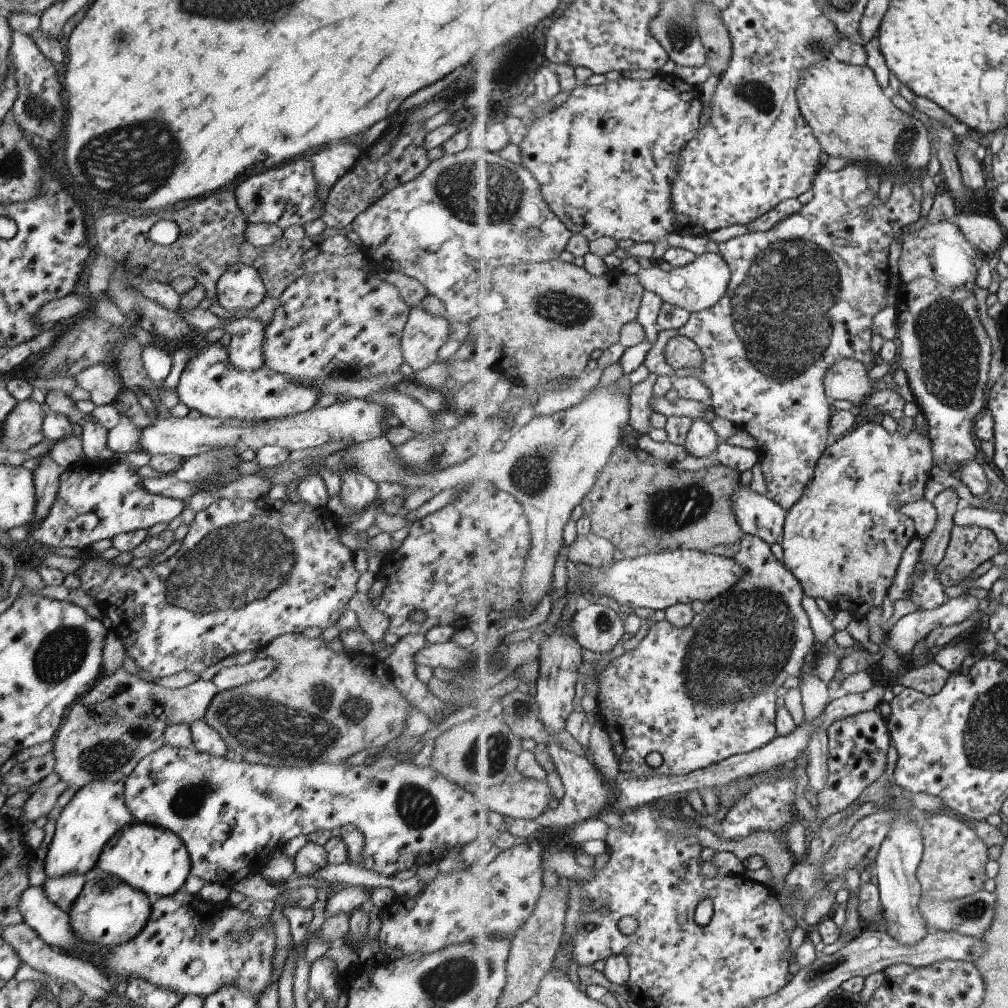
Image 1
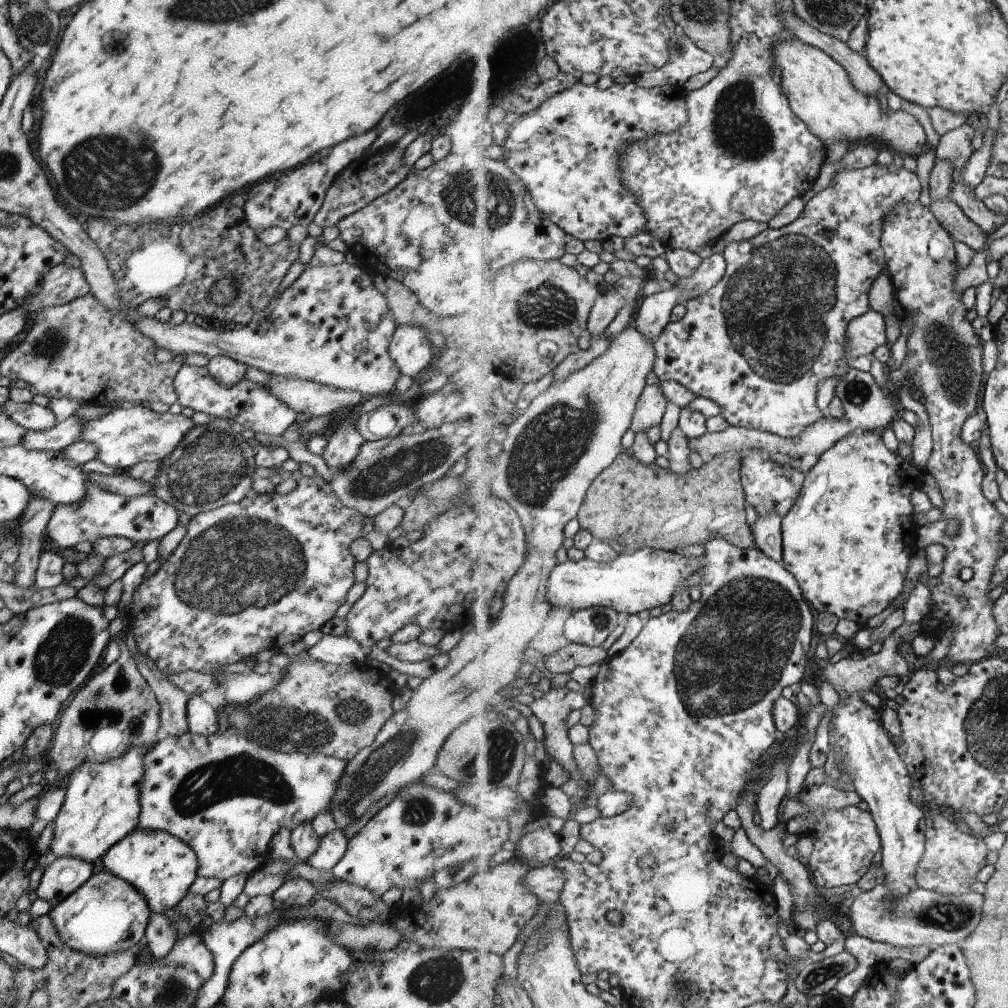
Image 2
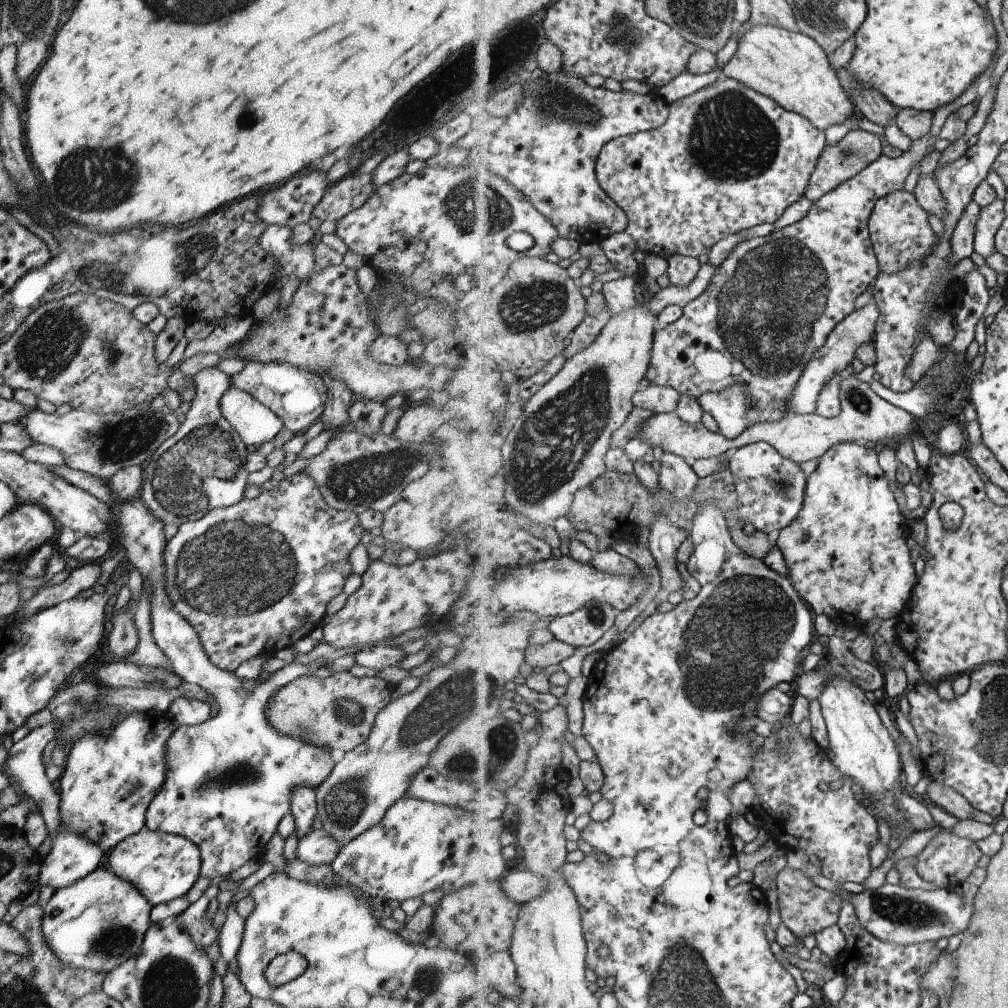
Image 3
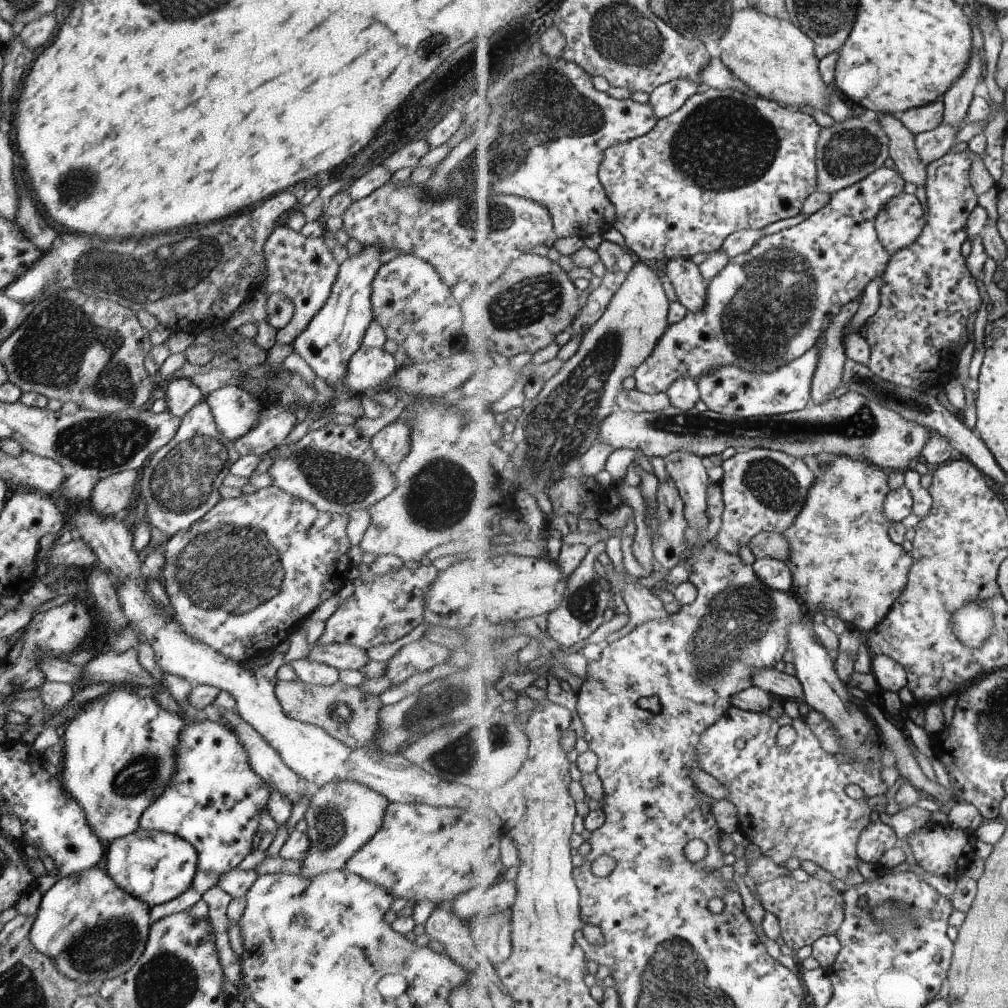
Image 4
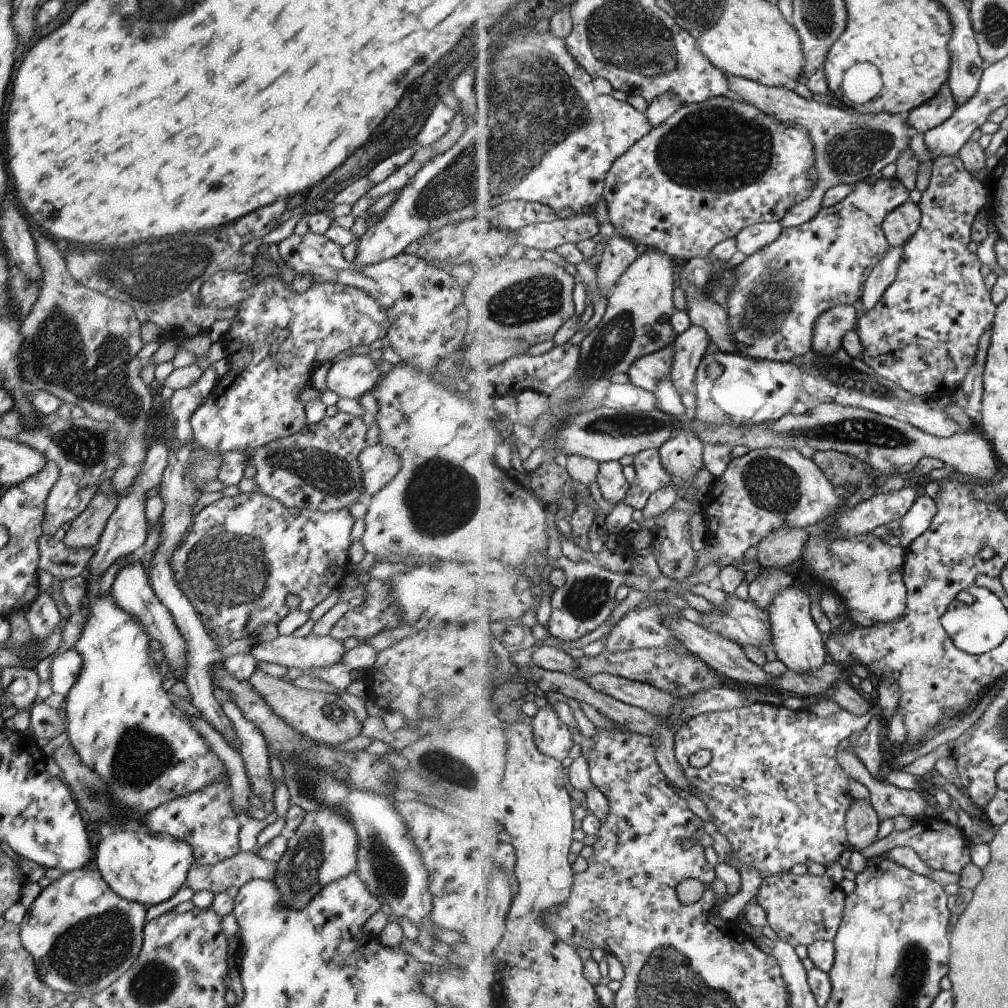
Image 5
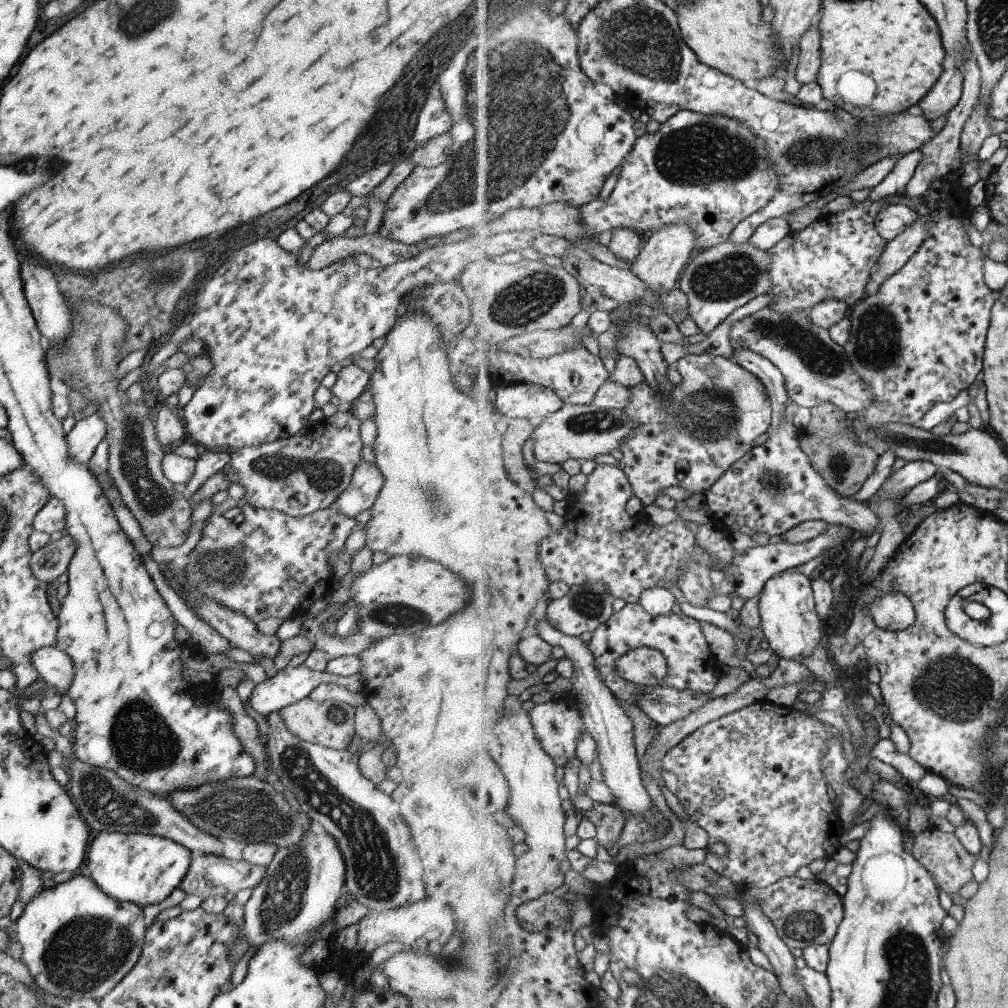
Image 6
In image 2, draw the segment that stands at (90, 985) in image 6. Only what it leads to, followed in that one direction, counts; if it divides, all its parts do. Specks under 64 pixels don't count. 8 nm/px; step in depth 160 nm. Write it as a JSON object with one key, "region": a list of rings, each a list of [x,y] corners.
{"region":[[[102,869],[92,874],[75,892],[47,912],[59,938],[74,951],[103,956],[135,949],[143,941],[151,912],[145,899],[130,884]]]}

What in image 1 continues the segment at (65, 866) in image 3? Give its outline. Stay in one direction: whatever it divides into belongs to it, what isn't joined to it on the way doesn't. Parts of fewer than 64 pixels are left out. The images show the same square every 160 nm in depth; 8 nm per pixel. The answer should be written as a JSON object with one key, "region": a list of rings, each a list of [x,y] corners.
{"region":[[[65,875],[47,879],[41,884],[46,899],[68,914],[73,901],[79,896],[85,884],[83,875]]]}

